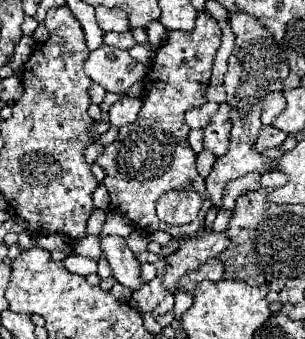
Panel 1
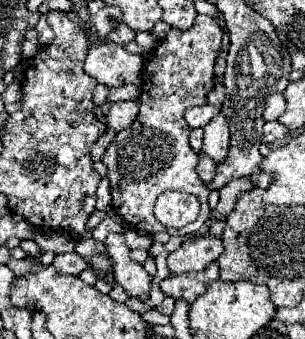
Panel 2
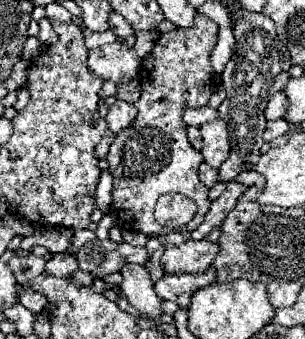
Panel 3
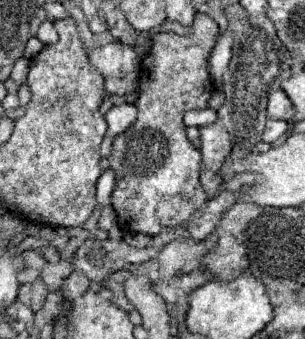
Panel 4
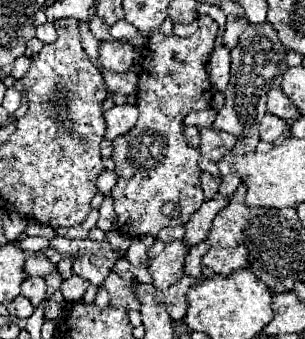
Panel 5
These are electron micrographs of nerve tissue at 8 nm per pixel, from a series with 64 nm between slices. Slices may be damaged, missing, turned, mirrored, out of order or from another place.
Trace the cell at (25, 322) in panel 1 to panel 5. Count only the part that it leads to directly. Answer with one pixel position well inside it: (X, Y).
(22, 308)

